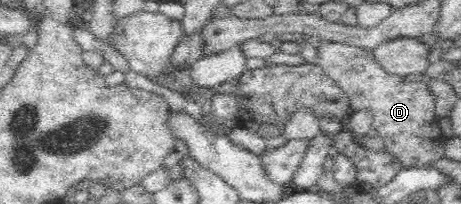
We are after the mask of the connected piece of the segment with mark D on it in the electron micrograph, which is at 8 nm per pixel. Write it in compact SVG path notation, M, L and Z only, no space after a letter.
M320 40L318 48L318 64L324 72L349 96L350 111L366 108L372 111L373 128L378 130L377 138L382 148L392 154L402 165L416 167L422 164L414 150L426 138L444 140L439 125L440 117L434 114L433 96L423 81L412 82L388 74L373 57L369 50L338 41Z

